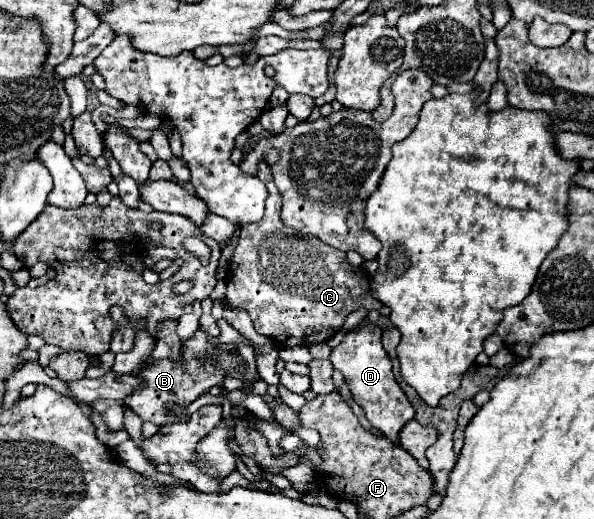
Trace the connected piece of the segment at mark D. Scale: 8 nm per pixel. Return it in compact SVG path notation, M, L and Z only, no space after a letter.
M364 318L356 328L344 334L342 342L332 350L330 362L336 370L344 374L344 380L354 400L366 412L370 424L378 428L388 440L398 442L398 432L408 420L414 418L414 408L392 374L392 362L380 344L380 336L382 336L382 328L370 322L368 318Z

